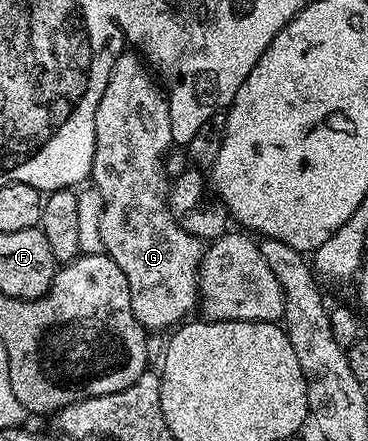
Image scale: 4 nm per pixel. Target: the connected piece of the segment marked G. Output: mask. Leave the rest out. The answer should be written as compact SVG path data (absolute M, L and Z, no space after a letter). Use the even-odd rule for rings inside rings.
M119 54L112 64L104 96L100 96L100 104L96 108L96 140L90 178L92 186L98 190L103 200L103 212L99 222L103 251L109 258L116 260L120 272L124 272L124 280L128 280L132 312L136 320L140 320L140 324L146 327L147 331L169 331L183 320L189 319L193 315L190 313L199 305L198 269L202 263L204 242L178 226L173 212L170 211L167 202L168 178L166 180L166 174L162 171L162 157L174 142L170 104L166 101L165 93L160 89L155 75L151 71L150 75L142 67L143 59L135 54Z

